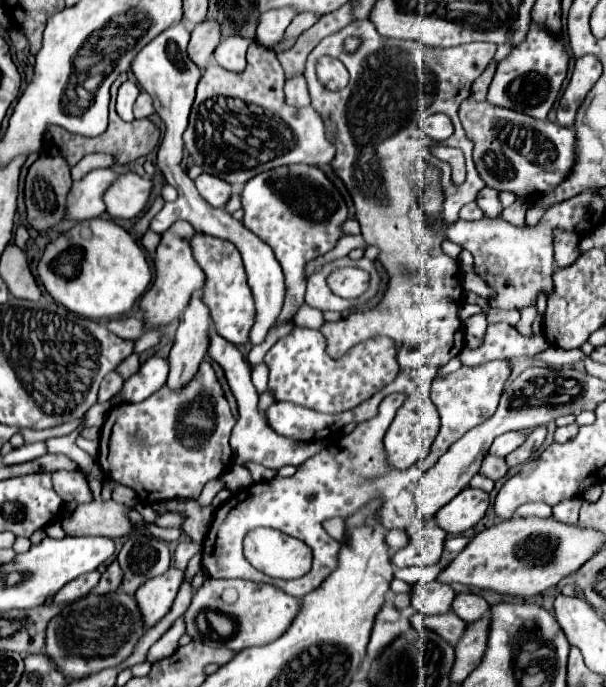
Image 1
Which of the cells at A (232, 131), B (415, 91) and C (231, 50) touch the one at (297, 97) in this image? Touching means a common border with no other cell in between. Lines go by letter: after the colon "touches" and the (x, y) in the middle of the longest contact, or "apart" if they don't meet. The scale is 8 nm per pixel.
A: touches (289, 104)
B: touches (307, 89)
C: apart

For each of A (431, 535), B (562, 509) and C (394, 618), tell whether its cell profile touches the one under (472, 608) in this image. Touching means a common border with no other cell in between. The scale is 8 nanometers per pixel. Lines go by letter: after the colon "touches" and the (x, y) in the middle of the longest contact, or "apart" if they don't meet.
A: apart
B: apart
C: apart

